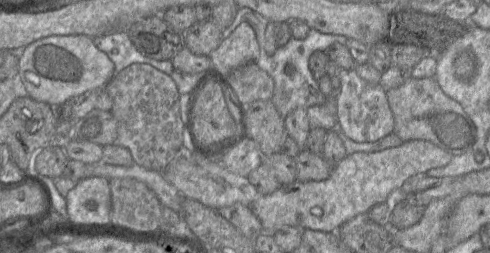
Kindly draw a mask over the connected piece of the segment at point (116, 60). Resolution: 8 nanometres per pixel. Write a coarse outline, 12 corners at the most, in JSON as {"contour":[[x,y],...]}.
{"contour":[[127,31],[93,38],[114,63],[114,75],[133,63],[146,63],[170,75],[171,60],[143,56]]}

